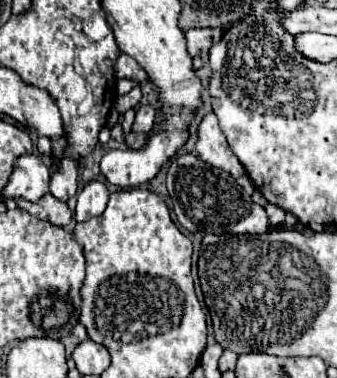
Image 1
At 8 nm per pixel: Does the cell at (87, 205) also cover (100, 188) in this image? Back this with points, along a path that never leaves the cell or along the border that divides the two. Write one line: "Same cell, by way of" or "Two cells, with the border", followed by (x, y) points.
Same cell, by way of (85, 195)

